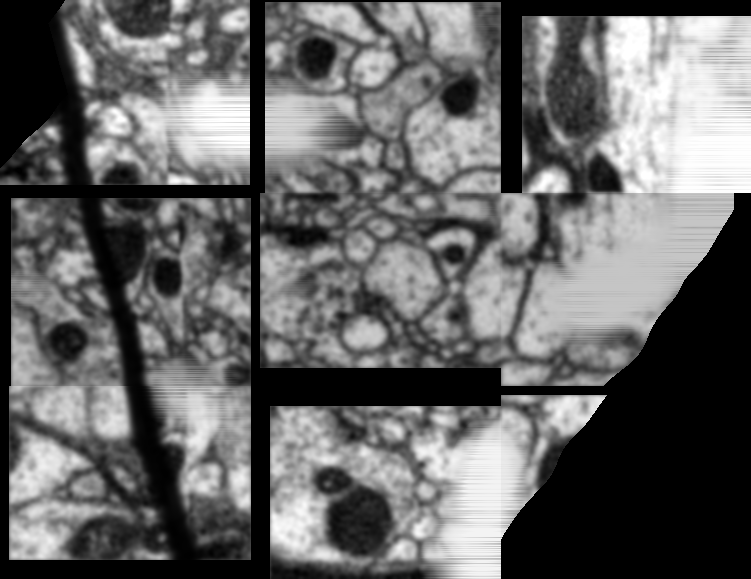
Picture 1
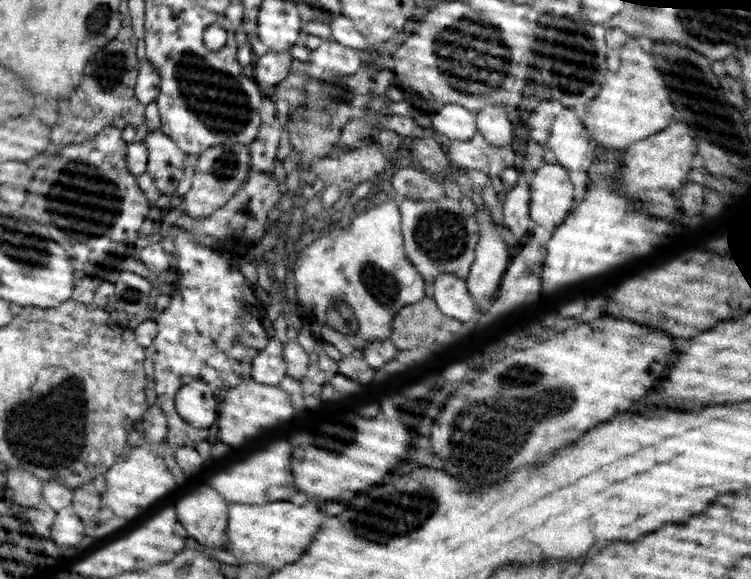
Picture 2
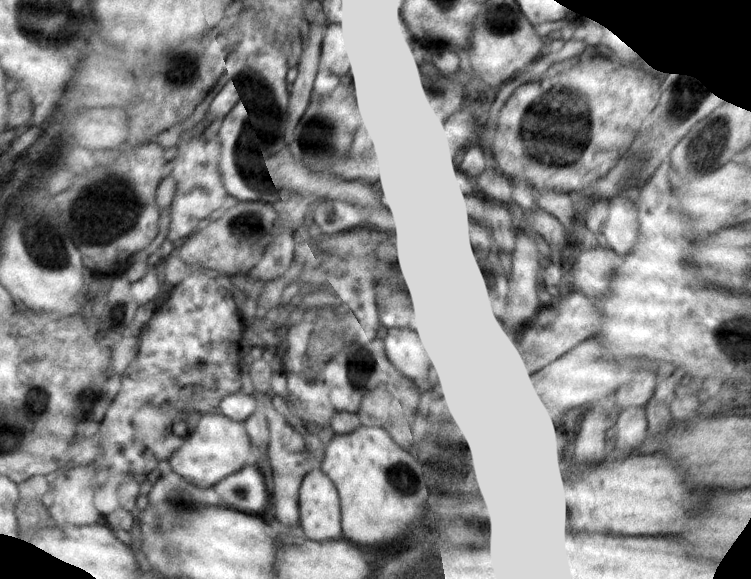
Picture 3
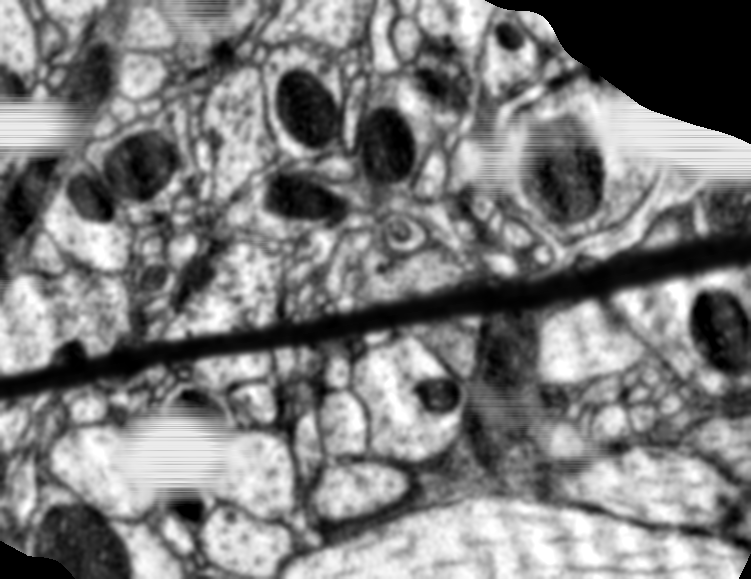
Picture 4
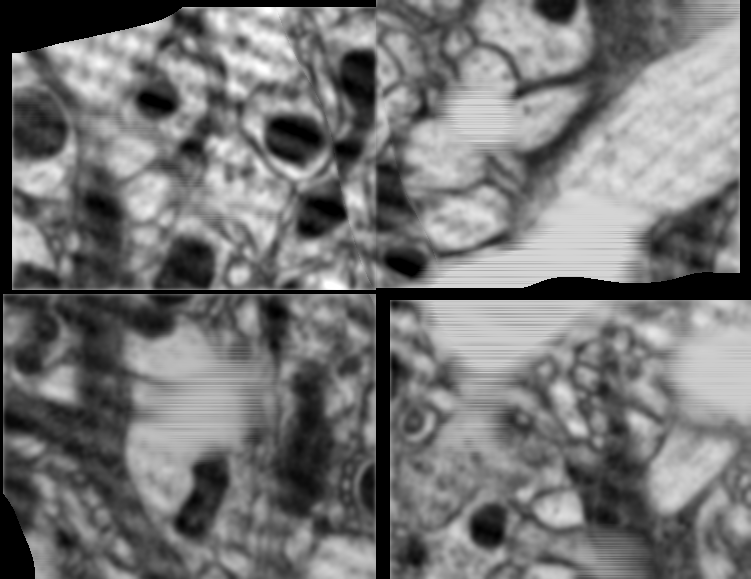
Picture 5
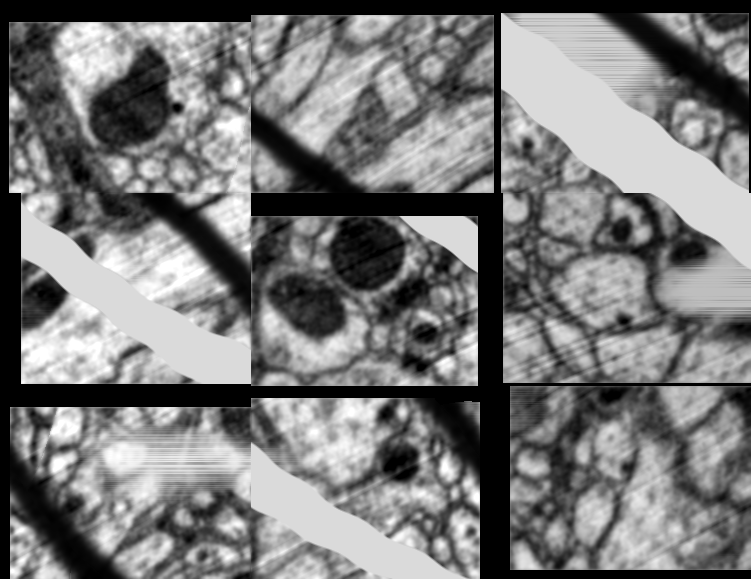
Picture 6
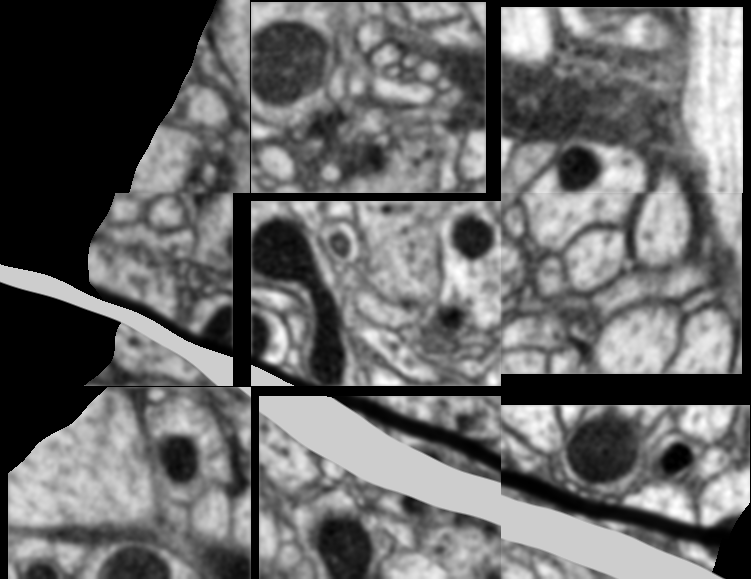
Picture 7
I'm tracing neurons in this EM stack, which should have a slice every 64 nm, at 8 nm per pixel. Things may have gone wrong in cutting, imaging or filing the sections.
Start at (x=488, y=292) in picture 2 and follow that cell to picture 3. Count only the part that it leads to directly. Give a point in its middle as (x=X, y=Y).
(x=524, y=259)

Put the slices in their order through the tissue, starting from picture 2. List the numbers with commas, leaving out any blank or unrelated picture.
2, 6, 1, 3, 4, 5, 7

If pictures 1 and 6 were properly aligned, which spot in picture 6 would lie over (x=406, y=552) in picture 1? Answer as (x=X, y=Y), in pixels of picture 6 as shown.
(x=124, y=172)

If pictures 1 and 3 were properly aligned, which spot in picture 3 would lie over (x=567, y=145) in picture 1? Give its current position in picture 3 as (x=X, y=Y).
(x=380, y=577)

